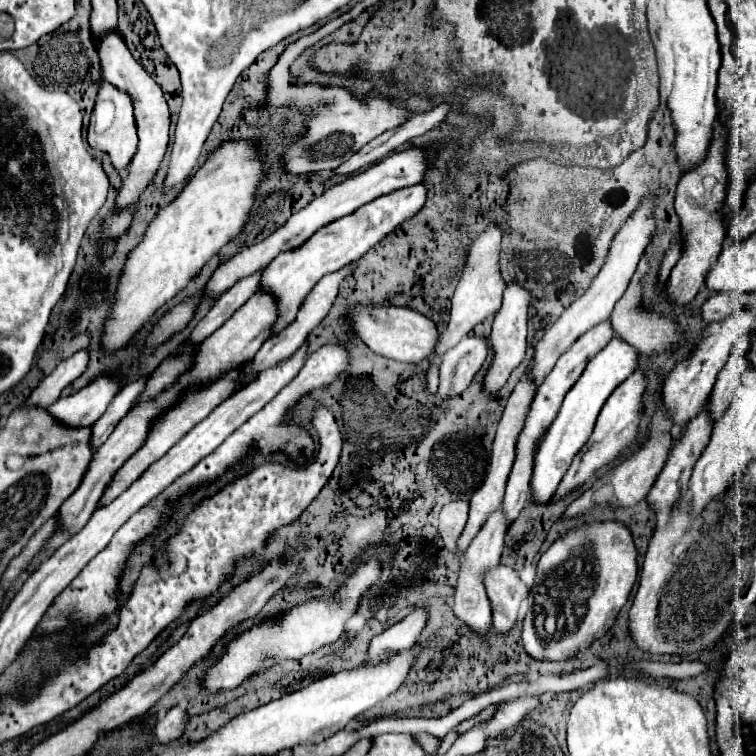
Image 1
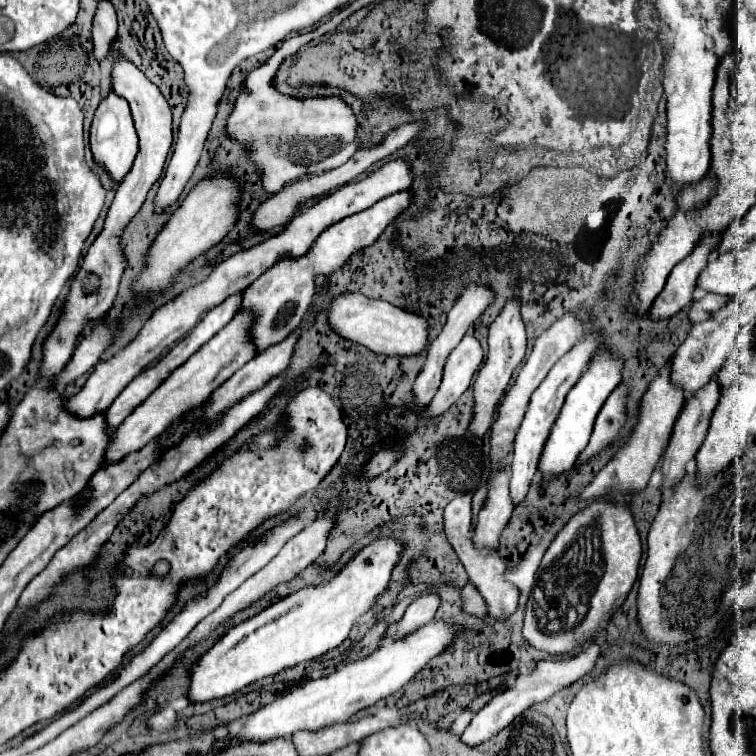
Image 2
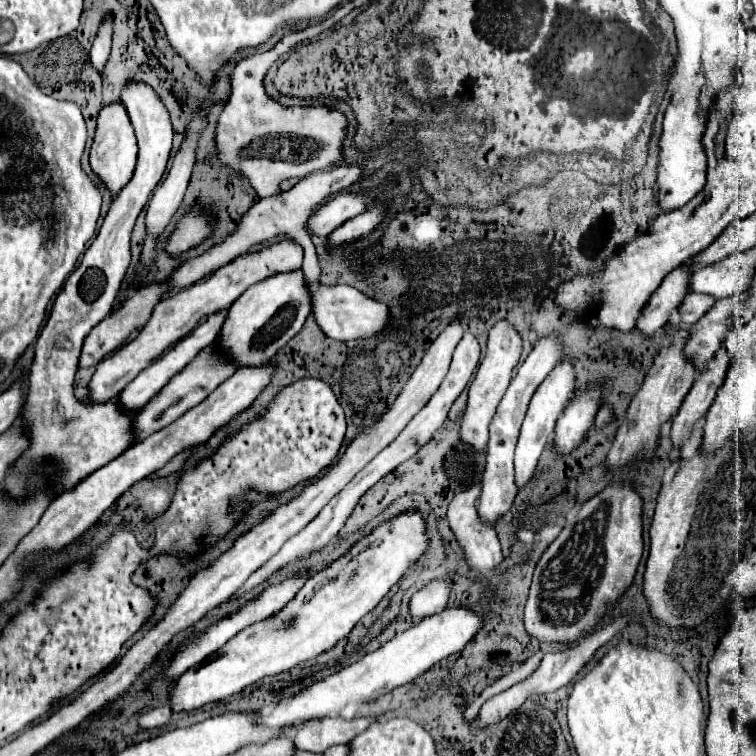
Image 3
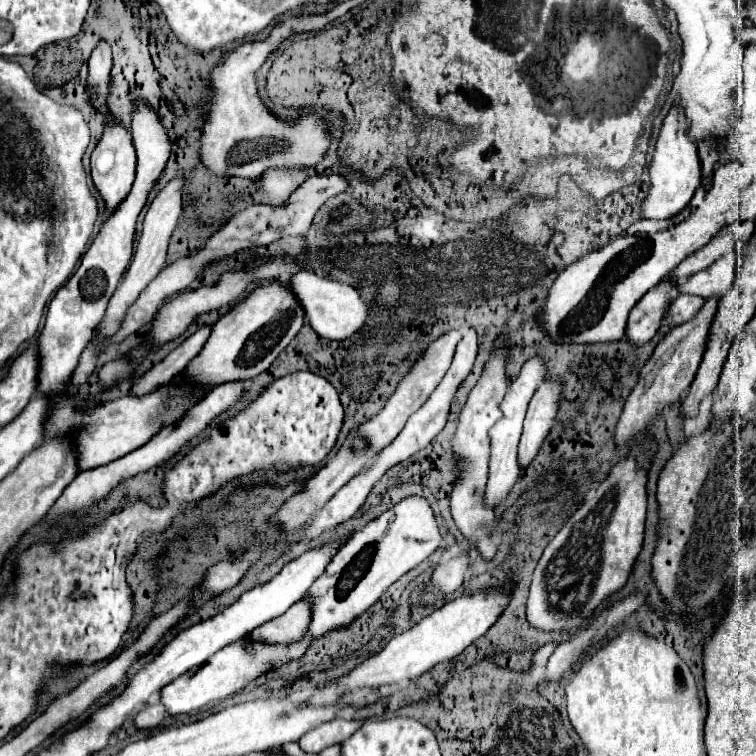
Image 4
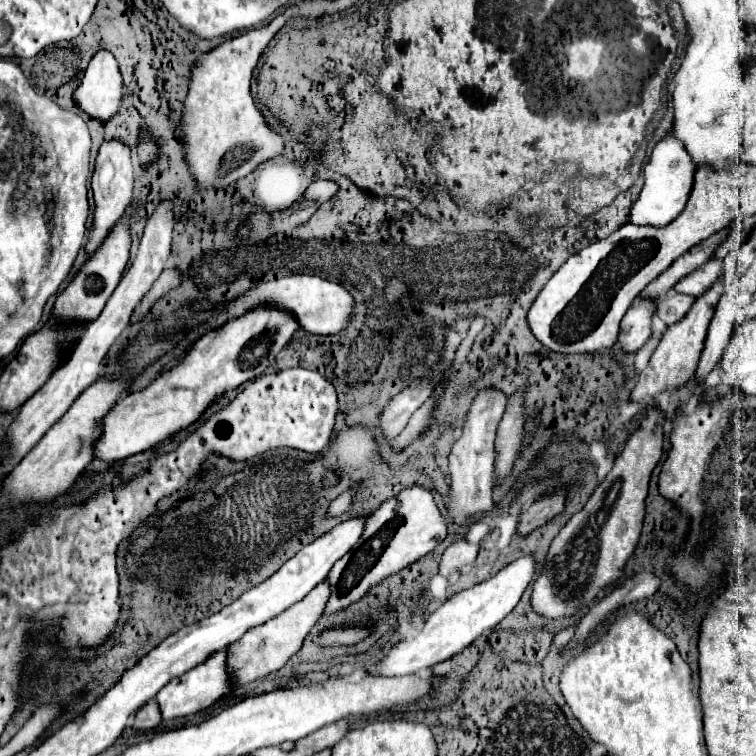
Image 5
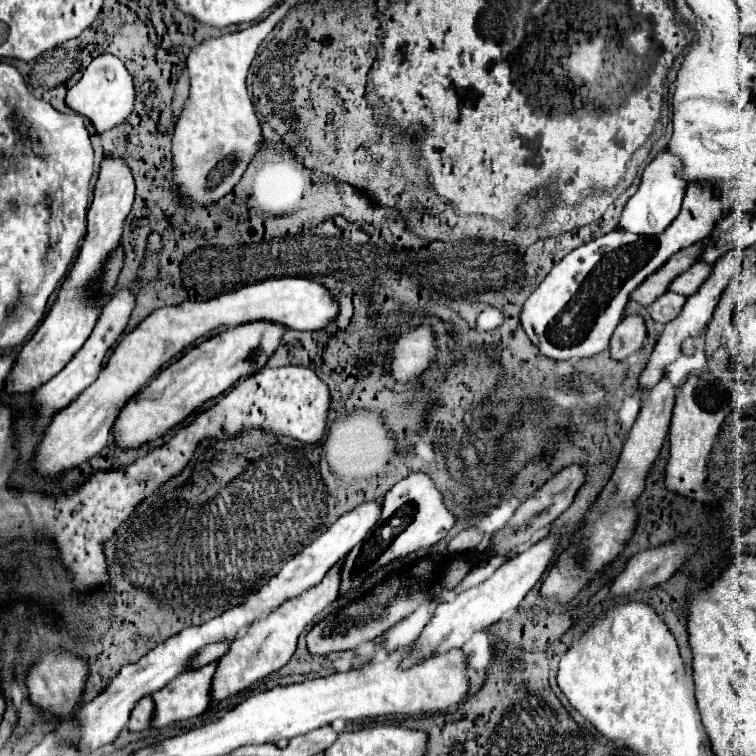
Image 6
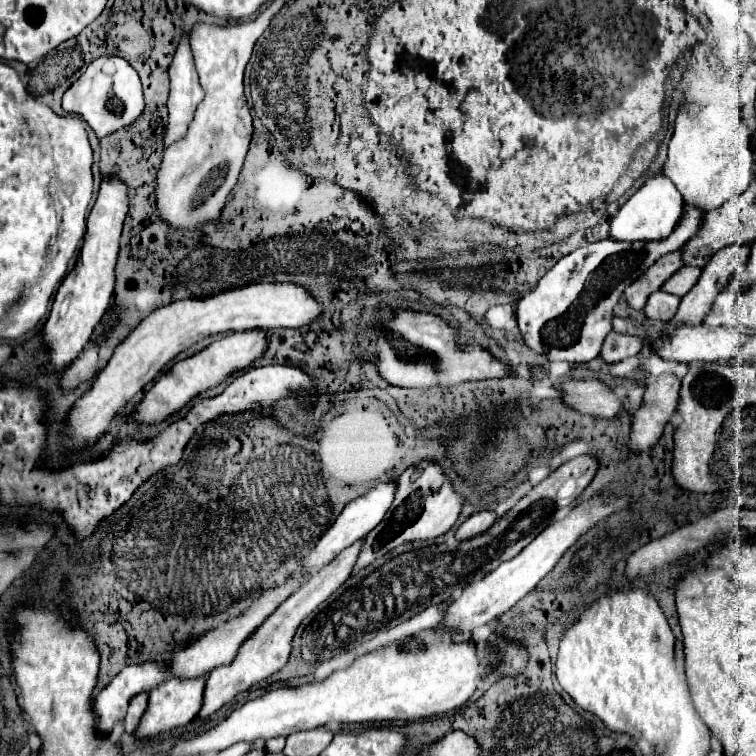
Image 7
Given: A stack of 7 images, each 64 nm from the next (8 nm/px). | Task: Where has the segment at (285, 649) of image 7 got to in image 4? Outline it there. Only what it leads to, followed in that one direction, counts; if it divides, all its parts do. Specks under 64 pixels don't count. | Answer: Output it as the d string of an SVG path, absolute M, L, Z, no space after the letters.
M296 602L282 616L256 628L252 638L266 642L292 642L298 640L298 636L304 636L304 628L308 628L308 608L304 608L304 602Z

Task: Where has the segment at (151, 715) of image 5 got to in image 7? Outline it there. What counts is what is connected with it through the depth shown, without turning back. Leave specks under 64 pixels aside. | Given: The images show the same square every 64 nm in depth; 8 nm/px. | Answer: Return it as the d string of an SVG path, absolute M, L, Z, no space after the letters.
M142 692L140 696L136 696L136 700L132 700L132 704L130 704L130 708L128 708L128 716L126 716L126 720L124 720L126 732L130 732L130 734L136 732L136 728L138 728L142 716L144 716L144 712L146 712L146 708L148 708L148 692Z

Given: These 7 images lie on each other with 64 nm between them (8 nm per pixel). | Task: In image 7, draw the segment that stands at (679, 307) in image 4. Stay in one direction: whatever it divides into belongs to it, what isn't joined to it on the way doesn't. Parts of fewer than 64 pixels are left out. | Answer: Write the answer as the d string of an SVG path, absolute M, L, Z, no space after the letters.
M660 290L648 298L648 306L644 306L644 312L652 320L668 322L674 318L678 306L680 306L680 296L672 296L672 294Z

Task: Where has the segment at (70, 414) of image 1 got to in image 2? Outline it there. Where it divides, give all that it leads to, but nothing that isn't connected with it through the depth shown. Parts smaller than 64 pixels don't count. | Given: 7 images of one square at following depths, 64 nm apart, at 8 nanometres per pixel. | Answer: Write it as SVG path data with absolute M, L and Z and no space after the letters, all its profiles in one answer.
M394 158L394 160L386 162L386 164L382 164L378 170L370 172L366 178L362 178L358 182L344 184L344 188L338 188L332 194L322 196L310 208L306 208L300 214L296 214L282 232L266 238L264 242L260 242L260 244L256 244L252 248L240 250L234 256L226 258L224 262L220 262L212 270L212 274L204 282L184 290L180 296L176 296L174 300L170 300L162 308L158 308L154 312L154 316L144 324L144 328L140 330L140 334L136 336L136 340L130 346L126 346L114 358L110 358L106 362L98 362L94 372L90 374L90 380L84 384L84 388L78 394L74 394L72 398L64 400L64 410L68 410L72 416L80 416L80 418L92 418L96 414L102 414L114 402L118 392L124 390L126 384L132 378L136 378L136 374L140 374L152 360L156 360L160 354L164 354L172 344L182 340L196 326L196 322L200 320L202 312L218 306L232 292L248 288L262 272L266 272L282 256L284 258L292 258L292 256L304 254L310 248L312 240L328 224L334 224L334 222L346 218L346 216L362 212L364 208L372 206L380 198L386 198L386 196L390 196L394 192L408 190L412 186L412 182L414 182L414 174L412 174L410 160L406 160L406 158Z

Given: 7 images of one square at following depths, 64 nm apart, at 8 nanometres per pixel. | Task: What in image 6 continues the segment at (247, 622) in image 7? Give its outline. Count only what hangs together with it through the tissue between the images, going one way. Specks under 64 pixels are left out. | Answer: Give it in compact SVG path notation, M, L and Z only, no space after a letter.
M230 642L210 644L208 648L204 648L204 652L200 652L200 656L196 656L196 660L192 660L192 668L210 664L210 662L214 662L214 660L220 660L220 656L224 656L224 652L228 650L228 646L230 646Z

